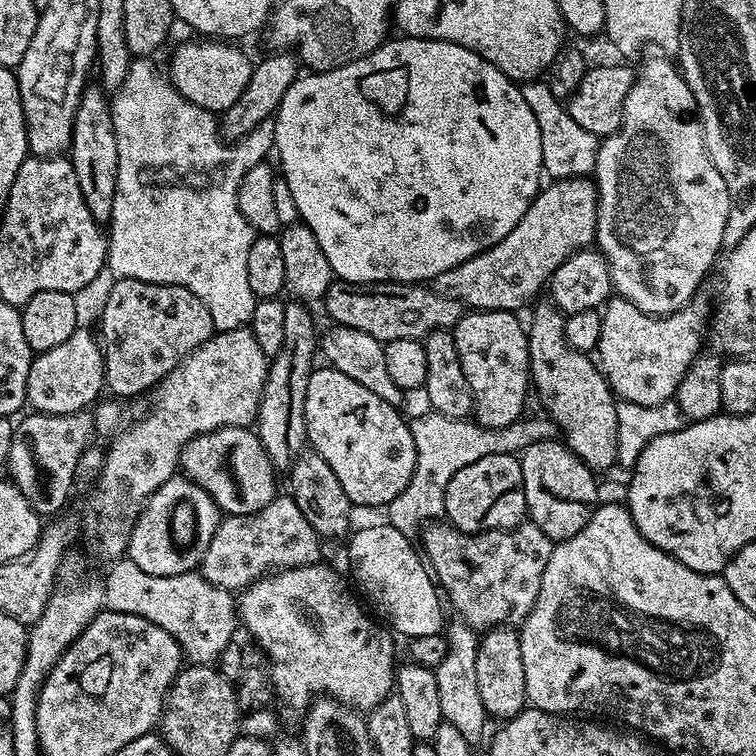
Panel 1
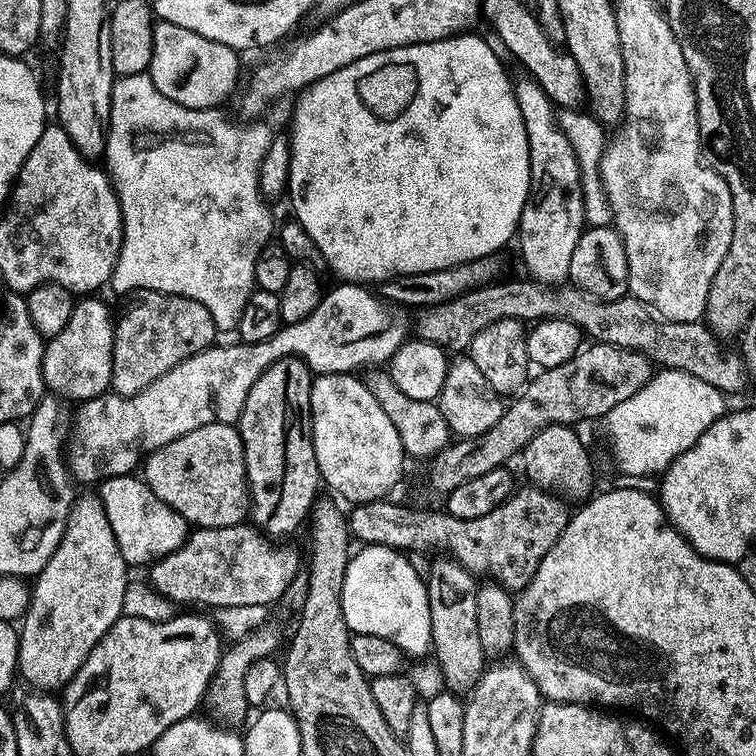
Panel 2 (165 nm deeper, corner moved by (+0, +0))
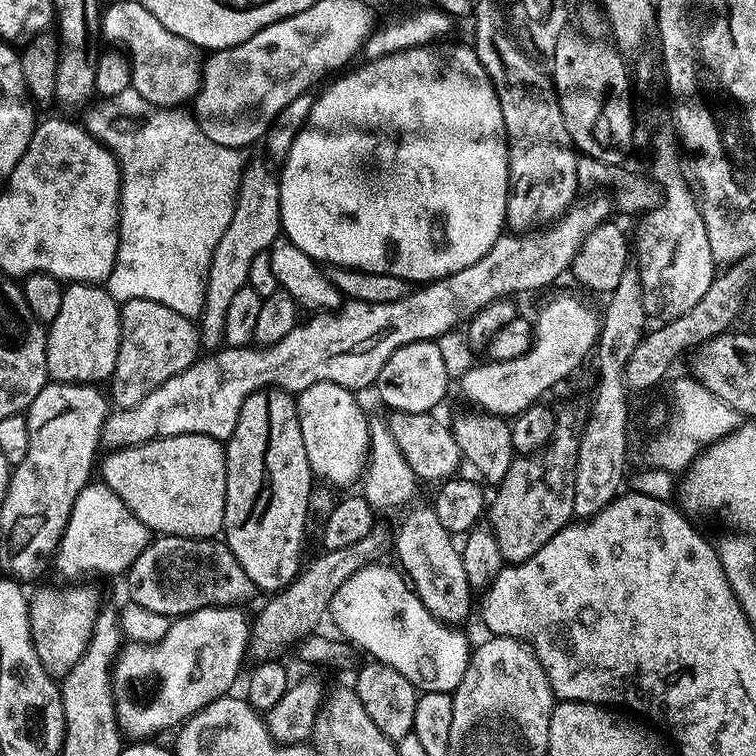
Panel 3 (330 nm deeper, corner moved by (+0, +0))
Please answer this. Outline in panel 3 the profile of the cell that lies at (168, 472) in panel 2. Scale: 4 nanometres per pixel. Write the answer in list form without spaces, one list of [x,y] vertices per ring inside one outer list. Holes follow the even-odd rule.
[[[178,434],[147,440],[145,444],[117,447],[100,464],[101,479],[108,489],[136,515],[153,533],[181,536],[187,540],[206,540],[221,535],[226,506],[226,448],[221,441],[206,434]]]

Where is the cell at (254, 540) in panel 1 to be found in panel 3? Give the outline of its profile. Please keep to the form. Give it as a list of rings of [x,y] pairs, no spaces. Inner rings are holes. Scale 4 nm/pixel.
[[[157,535],[127,569],[127,576],[127,599],[169,618],[186,616],[203,608],[234,606],[254,592],[251,577],[242,570],[227,543],[212,538],[187,540],[181,536]]]

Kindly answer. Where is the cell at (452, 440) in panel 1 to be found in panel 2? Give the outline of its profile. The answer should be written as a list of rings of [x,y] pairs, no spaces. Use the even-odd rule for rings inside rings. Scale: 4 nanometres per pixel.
[[[660,368],[642,390],[630,394],[630,398],[618,402],[618,406],[608,412],[608,444],[612,447],[612,460],[617,470],[628,476],[655,477],[663,473],[677,457],[690,450],[706,430],[710,430],[712,423],[725,415],[724,400],[725,393],[710,386],[710,382],[702,382],[702,378],[694,378],[689,372],[677,368]]]

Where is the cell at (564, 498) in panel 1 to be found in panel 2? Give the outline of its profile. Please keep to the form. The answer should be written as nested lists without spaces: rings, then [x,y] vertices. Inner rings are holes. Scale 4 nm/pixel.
[[[555,424],[542,430],[527,444],[522,453],[524,472],[531,483],[542,492],[555,497],[561,502],[580,500],[584,502],[593,495],[592,489],[592,460],[580,441],[575,427],[566,424]]]

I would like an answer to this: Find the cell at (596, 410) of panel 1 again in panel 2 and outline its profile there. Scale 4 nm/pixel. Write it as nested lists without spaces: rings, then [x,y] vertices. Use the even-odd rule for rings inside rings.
[[[525,81],[515,85],[516,101],[518,110],[522,110],[530,154],[530,190],[518,229],[520,256],[528,271],[525,273],[537,284],[560,286],[568,280],[570,254],[574,254],[574,246],[578,246],[580,233],[586,228],[580,188],[576,182],[580,169],[571,144],[559,129],[552,101],[535,81]]]

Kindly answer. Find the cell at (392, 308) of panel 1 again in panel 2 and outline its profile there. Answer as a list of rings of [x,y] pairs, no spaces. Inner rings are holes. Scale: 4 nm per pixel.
[[[531,278],[523,279],[516,280],[513,284],[486,284],[483,288],[463,292],[458,298],[445,304],[419,309],[415,313],[415,339],[437,344],[445,350],[453,348],[453,353],[460,354],[471,349],[472,339],[479,332],[499,320],[539,322],[545,318],[563,318],[578,325],[581,333],[585,337],[592,336],[588,338],[595,343],[640,352],[649,362],[660,368],[677,368],[689,372],[694,378],[702,378],[702,382],[710,382],[710,386],[722,393],[736,392],[746,381],[739,351],[721,353],[717,342],[703,323],[670,322],[653,318],[650,309],[631,294],[619,296],[616,300],[593,300],[579,290],[549,290]]]

